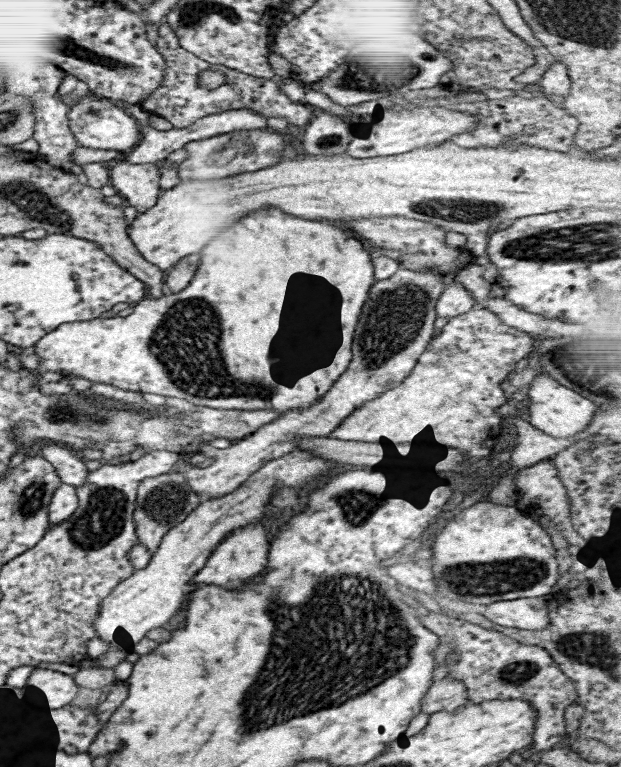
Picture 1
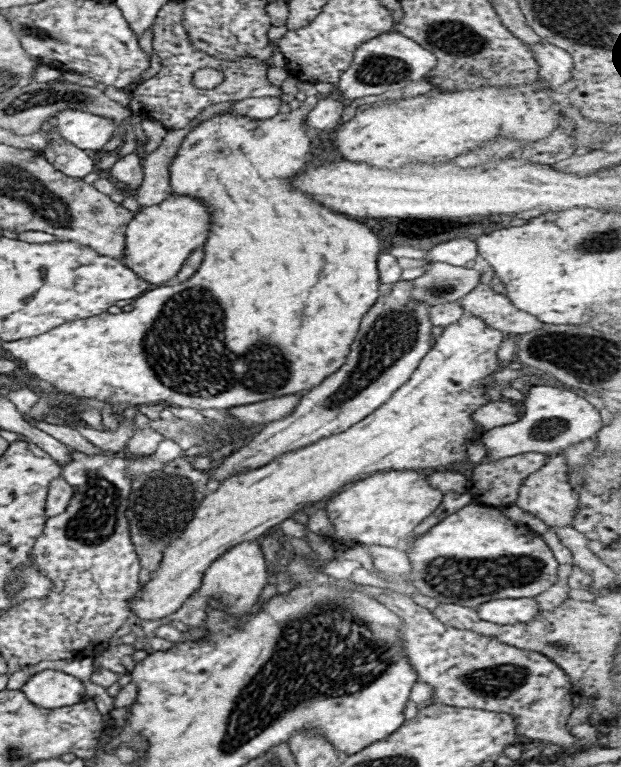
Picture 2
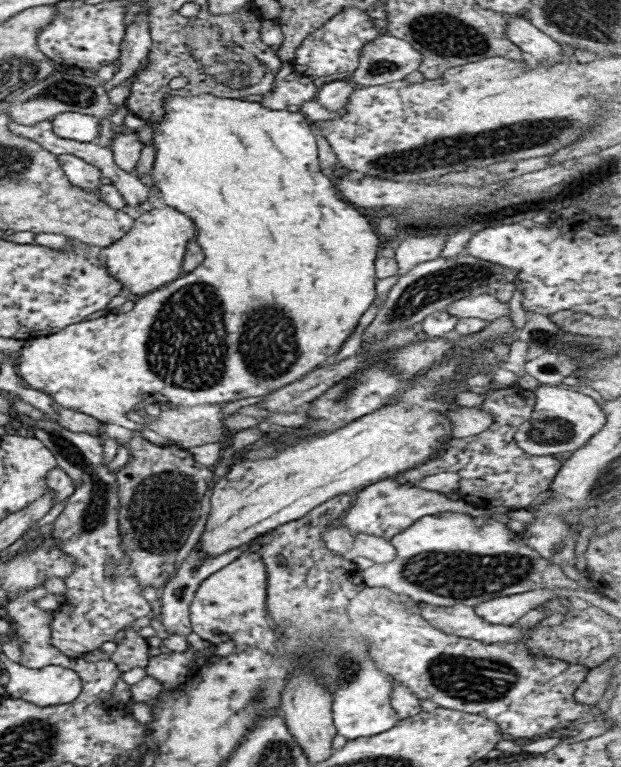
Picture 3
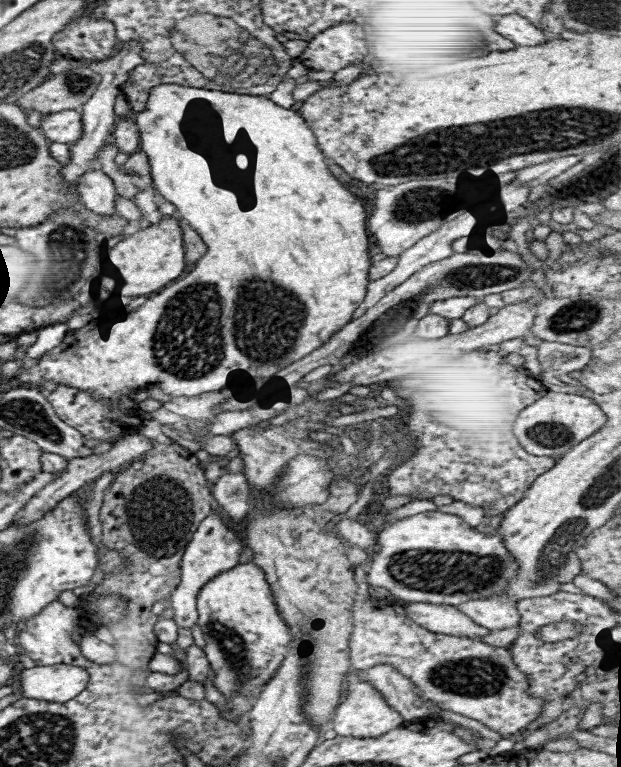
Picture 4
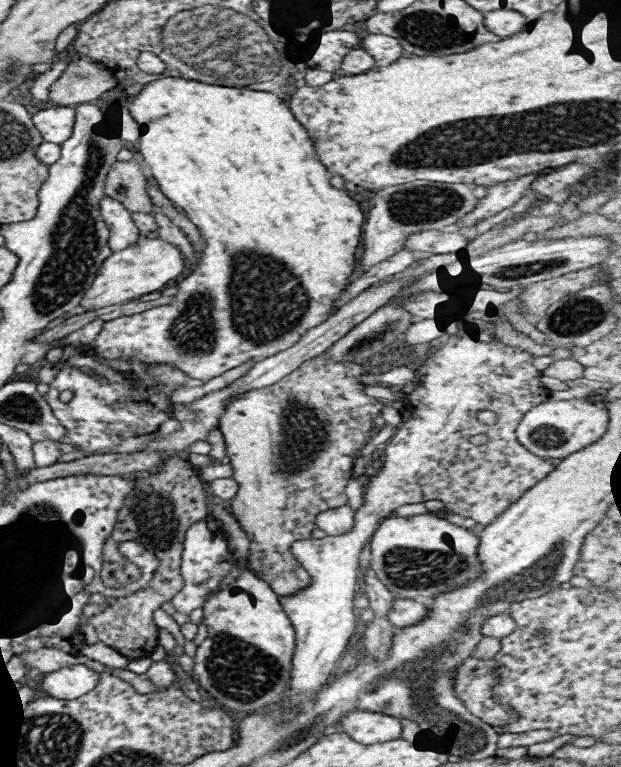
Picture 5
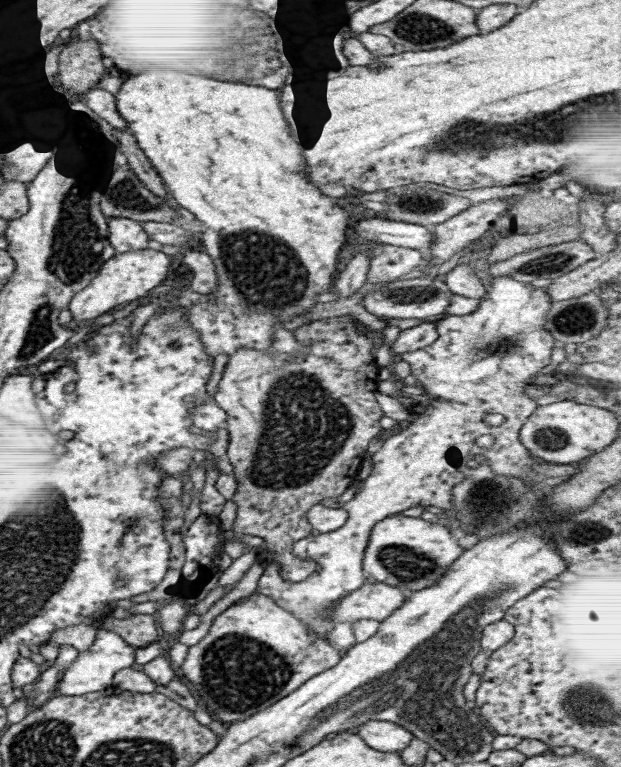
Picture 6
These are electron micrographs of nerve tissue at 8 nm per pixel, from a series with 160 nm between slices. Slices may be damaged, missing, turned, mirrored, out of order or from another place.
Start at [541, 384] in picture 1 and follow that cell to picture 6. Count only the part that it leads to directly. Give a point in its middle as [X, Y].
[560, 433]

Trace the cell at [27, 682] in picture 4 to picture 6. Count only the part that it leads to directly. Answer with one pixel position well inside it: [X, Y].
[92, 672]

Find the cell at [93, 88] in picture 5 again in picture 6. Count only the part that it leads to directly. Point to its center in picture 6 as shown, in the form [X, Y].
[80, 66]

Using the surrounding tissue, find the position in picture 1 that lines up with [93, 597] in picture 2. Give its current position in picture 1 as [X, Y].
[93, 597]

